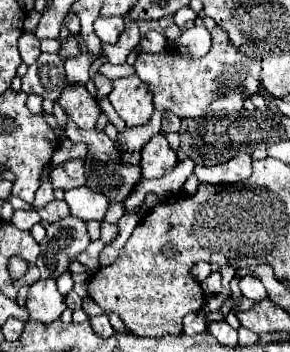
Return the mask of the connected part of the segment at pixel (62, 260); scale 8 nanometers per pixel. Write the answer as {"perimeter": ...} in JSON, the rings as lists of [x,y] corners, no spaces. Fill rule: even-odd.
{"perimeter":[[[67,216],[49,224],[37,258],[41,278],[59,278],[69,268],[69,264],[89,246],[89,242],[87,222],[81,218]]]}

